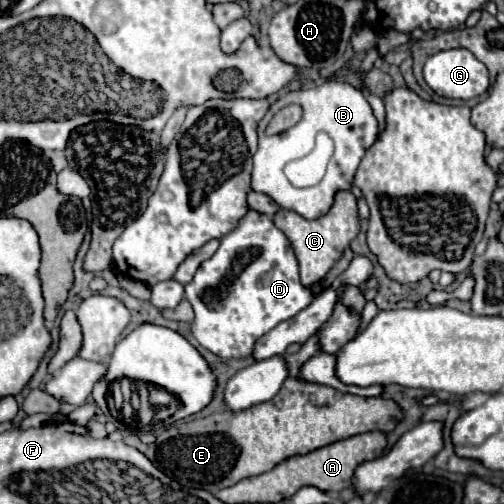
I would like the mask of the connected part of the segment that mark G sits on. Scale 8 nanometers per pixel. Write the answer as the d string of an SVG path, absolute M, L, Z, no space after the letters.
M466 49L432 55L424 63L424 79L438 95L452 99L474 99L490 87L484 63Z

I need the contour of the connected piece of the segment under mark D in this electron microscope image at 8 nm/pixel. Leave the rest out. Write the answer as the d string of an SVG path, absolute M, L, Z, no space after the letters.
M252 209L238 221L236 229L220 237L216 255L198 267L194 279L184 289L196 313L192 335L204 349L226 359L250 357L254 343L262 335L278 323L292 319L316 299L312 289L300 283L298 261L286 235L272 219Z

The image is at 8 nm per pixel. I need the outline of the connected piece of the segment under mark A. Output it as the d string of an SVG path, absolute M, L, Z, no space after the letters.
M370 431L362 435L348 437L344 441L320 447L306 455L296 455L292 459L286 459L284 463L276 465L272 471L242 479L240 483L220 489L216 497L224 503L280 503L286 497L292 497L300 487L318 487L320 491L342 491L346 487L352 487L354 481L354 469L368 459L376 459L386 449L386 435L382 431Z

